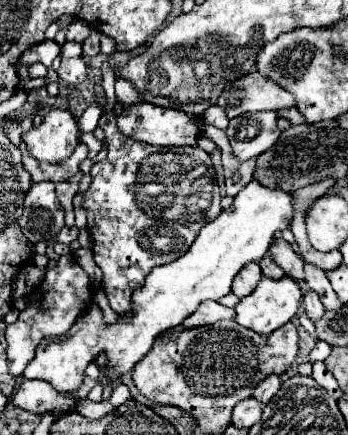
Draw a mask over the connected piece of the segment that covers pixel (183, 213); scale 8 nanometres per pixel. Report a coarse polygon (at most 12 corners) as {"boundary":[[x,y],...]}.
{"boundary":[[101,115],[85,193],[109,307],[221,213],[203,149],[155,147]]}

